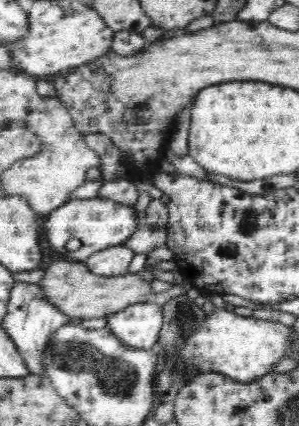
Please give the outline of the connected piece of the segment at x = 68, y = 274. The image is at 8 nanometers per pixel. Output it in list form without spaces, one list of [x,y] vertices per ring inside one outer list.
[[[56,261],[47,269],[42,285],[50,300],[54,301],[67,315],[77,318],[107,317],[130,305],[143,303],[153,297],[152,283],[154,278],[148,272],[127,273],[119,275],[103,275],[95,273],[86,261]]]

